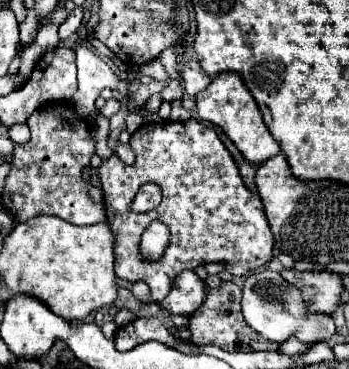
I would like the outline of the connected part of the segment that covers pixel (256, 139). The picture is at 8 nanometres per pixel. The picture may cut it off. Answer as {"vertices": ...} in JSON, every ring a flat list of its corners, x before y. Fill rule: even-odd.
{"vertices":[[223,72,215,76,211,84,195,98,197,98,197,112,201,120,217,124,249,164,263,164,273,154,279,154,279,144,269,134,261,118,261,112,253,102,253,96,249,96,249,90,245,88,243,80,235,72]]}

